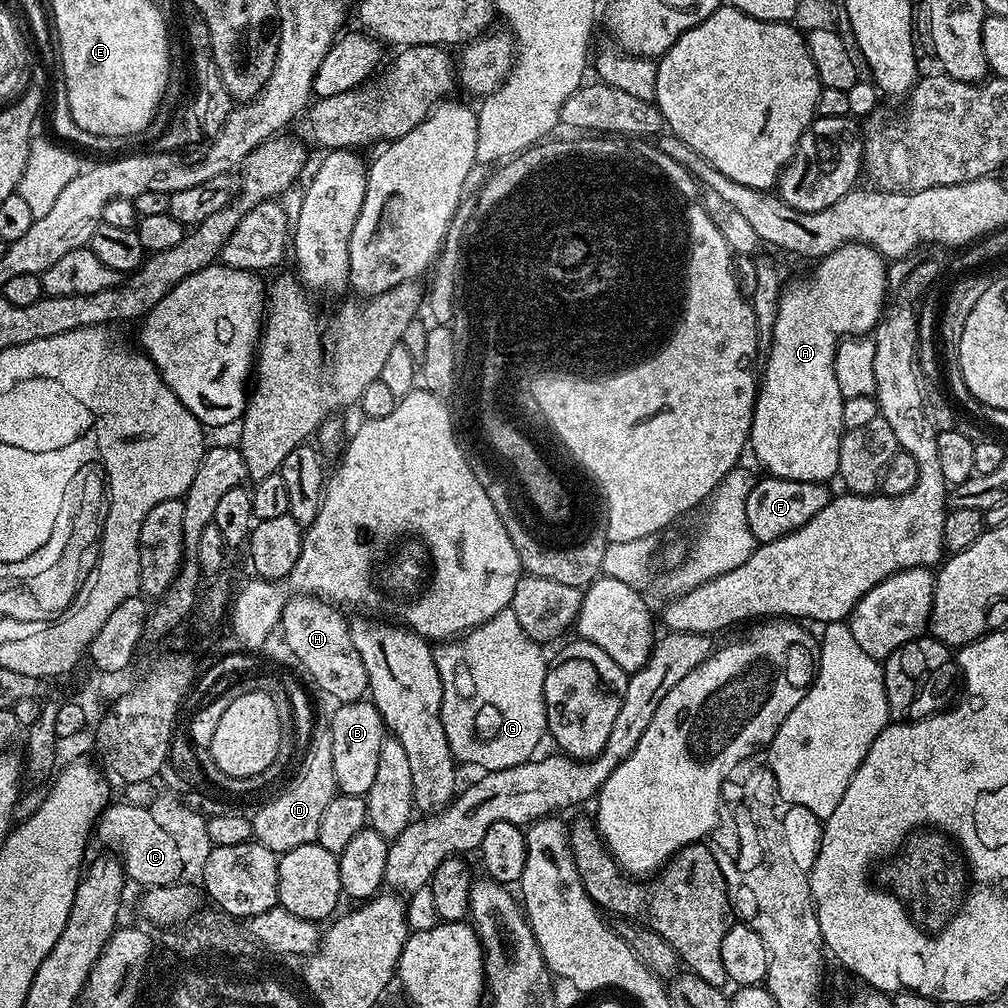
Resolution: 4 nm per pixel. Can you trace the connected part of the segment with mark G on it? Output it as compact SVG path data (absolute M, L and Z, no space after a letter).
M511 606L494 614L494 618L482 626L471 628L463 636L441 643L435 649L438 674L442 678L442 726L452 755L461 765L473 764L484 772L497 772L525 764L537 755L536 747L548 731L544 705L544 679L548 664L544 660L544 652L545 649L531 640L522 626L518 626L518 617Z

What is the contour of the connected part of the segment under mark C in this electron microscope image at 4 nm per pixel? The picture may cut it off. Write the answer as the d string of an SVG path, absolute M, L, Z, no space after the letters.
M131 802L124 804L109 803L100 815L94 829L95 839L105 844L105 849L112 850L115 844L124 847L122 863L127 877L142 885L142 888L156 887L177 883L182 876L183 864L172 836L163 827L157 825L144 807Z

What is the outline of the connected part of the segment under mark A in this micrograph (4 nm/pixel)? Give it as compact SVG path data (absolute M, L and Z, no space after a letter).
M844 244L838 250L834 250L823 260L815 265L812 272L812 280L804 284L792 284L780 293L780 305L778 306L778 318L774 318L774 334L772 335L772 347L767 349L768 361L762 364L762 379L758 384L756 393L756 409L752 412L752 435L750 437L750 452L756 455L756 460L765 469L769 476L786 478L787 480L801 480L802 482L814 482L822 484L832 482L838 476L838 446L840 439L846 431L842 422L842 406L845 398L838 386L838 378L835 377L835 354L838 338L863 337L875 329L876 323L880 321L881 315L886 307L884 294L888 288L888 274L886 271L885 257L869 248L866 244Z

